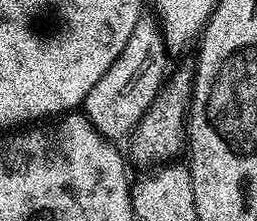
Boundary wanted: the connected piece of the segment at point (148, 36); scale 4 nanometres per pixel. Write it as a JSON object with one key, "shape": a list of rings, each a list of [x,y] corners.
{"shape":[[[142,17],[135,25],[135,29],[131,29],[131,37],[127,37],[127,45],[123,45],[123,53],[119,53],[119,57],[115,57],[111,69],[107,69],[107,73],[103,73],[103,77],[99,77],[99,81],[95,81],[95,89],[91,89],[91,93],[87,93],[85,98],[84,114],[89,116],[98,133],[110,141],[118,141],[117,139],[121,138],[124,140],[132,132],[135,124],[143,117],[143,113],[147,113],[151,101],[155,99],[157,92],[161,90],[162,83],[167,78],[165,54],[167,54],[165,36],[162,34],[158,20],[153,17],[152,19]]]}

